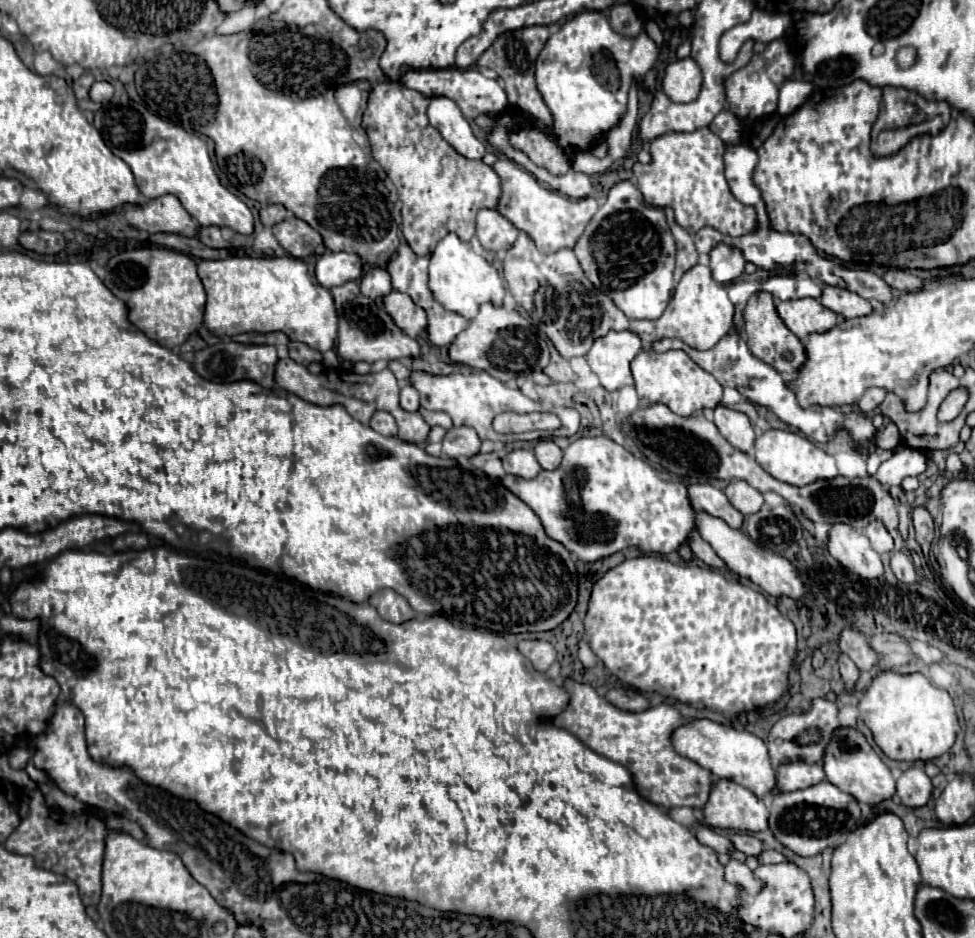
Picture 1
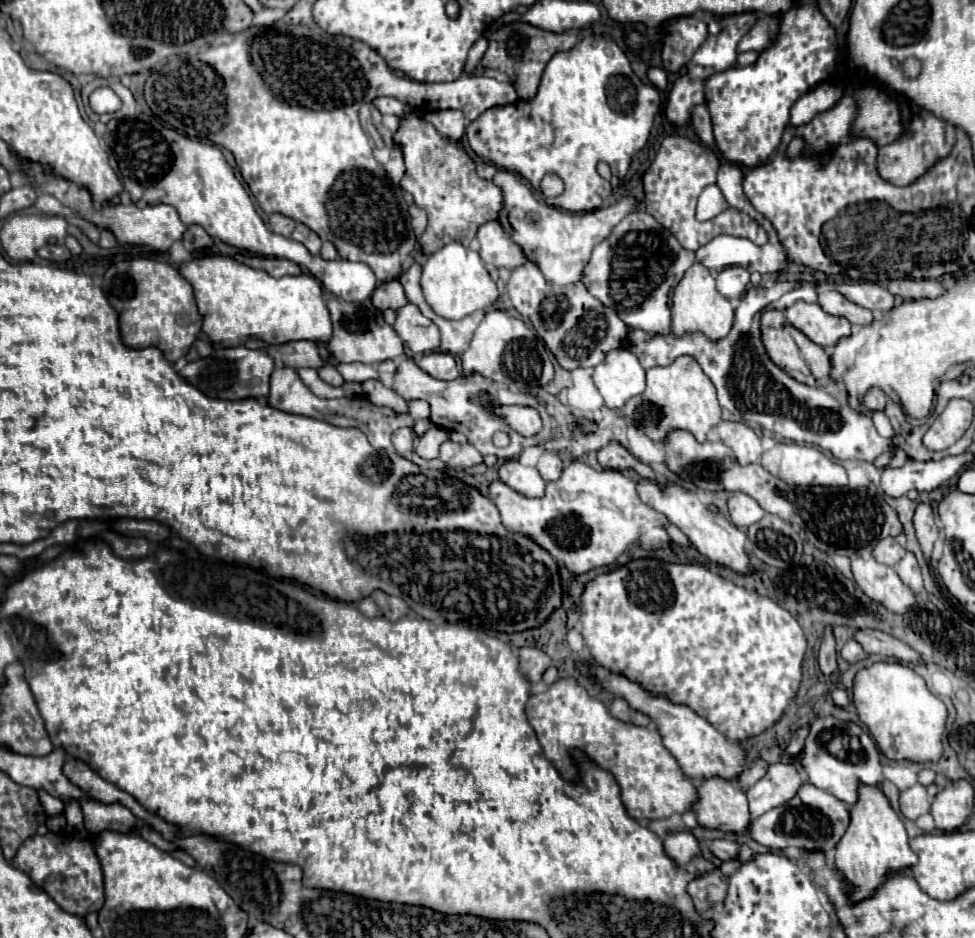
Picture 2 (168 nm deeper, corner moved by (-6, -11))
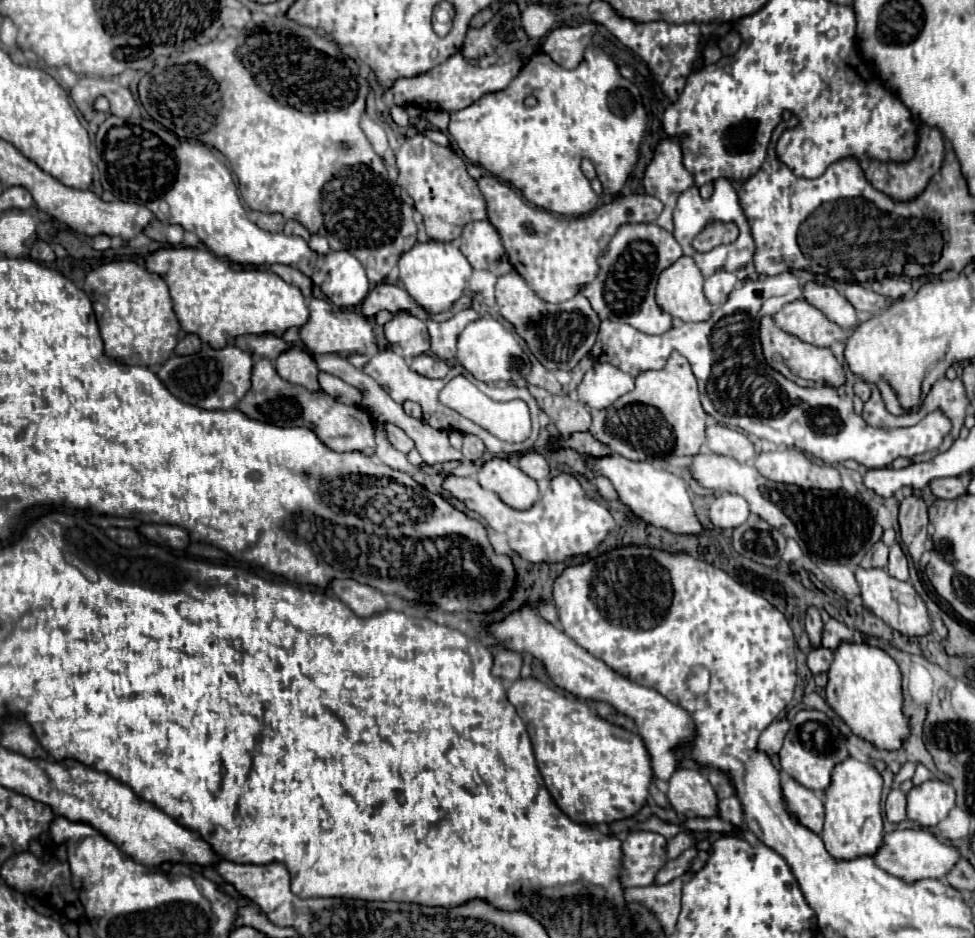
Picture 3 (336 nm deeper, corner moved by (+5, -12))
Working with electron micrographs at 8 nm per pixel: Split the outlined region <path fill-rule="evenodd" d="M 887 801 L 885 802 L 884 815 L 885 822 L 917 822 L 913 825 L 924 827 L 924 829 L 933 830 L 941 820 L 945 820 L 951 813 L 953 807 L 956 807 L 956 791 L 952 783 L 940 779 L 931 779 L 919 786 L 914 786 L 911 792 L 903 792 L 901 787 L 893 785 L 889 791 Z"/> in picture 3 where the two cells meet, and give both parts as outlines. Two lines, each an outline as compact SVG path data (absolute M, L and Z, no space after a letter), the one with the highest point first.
M931 779L914 786L908 796L907 822L933 830L956 807L956 791L952 783Z
M893 785L885 802L885 822L907 822L908 796L898 785Z

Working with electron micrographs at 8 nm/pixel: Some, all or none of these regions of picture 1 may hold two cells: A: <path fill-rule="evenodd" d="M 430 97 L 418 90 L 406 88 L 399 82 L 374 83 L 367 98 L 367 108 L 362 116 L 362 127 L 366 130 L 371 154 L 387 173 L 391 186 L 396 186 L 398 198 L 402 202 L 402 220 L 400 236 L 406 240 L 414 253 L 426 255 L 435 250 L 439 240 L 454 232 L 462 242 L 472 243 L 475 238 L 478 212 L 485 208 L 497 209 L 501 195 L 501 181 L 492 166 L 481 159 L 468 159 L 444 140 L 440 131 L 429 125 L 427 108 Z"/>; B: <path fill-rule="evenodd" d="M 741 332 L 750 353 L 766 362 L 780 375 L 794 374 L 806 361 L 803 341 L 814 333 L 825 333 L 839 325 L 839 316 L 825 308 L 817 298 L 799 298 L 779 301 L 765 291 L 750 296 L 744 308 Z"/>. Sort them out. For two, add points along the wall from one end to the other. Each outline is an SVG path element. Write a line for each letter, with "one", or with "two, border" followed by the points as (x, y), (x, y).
A: one
B: two, border (776, 300), (774, 306), (779, 317), (802, 341)

